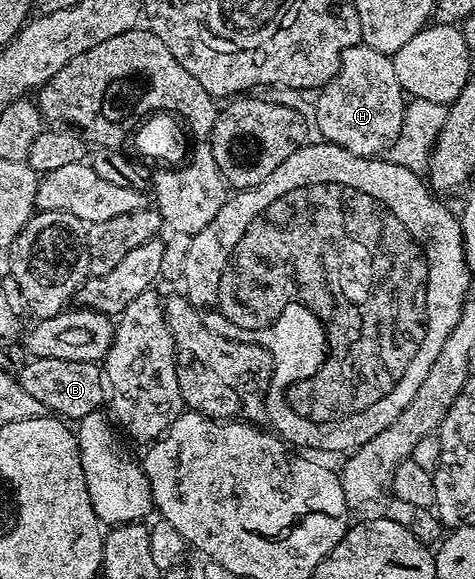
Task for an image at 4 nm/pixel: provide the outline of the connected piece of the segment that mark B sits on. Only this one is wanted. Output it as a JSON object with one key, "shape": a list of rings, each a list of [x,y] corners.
{"shape":[[[37,357],[25,364],[18,374],[21,387],[32,392],[53,414],[61,418],[79,419],[97,412],[100,404],[106,401],[106,381],[102,369],[94,361],[71,361],[70,359],[54,359],[53,357]]]}

